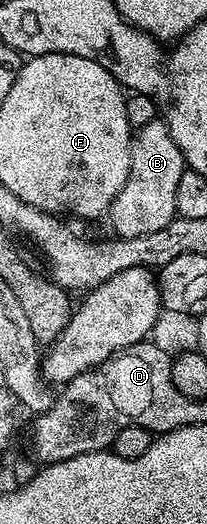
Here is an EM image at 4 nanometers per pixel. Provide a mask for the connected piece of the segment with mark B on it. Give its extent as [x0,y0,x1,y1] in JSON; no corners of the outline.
[108,119,187,238]

